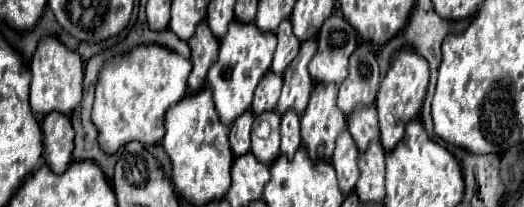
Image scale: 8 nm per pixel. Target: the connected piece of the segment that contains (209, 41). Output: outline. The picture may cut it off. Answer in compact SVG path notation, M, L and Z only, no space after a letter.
M203 21L201 25L197 25L195 35L189 39L189 47L191 47L191 63L193 63L193 71L189 75L189 91L193 93L201 89L201 85L205 83L205 73L209 71L213 61L217 61L219 41L213 37L209 25L205 25Z

